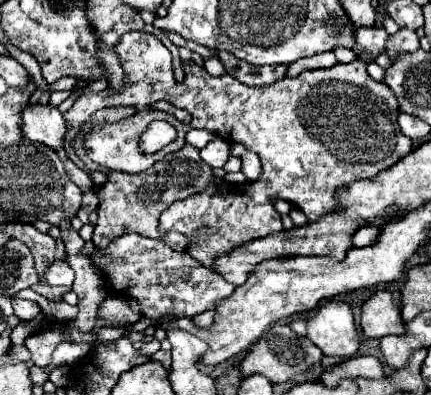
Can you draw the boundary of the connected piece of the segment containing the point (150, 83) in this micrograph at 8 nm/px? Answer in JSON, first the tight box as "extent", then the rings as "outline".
{"extent":[64,31,412,267],"outline":[[[142,31],[122,35],[116,43],[116,55],[124,67],[124,89],[114,91],[108,87],[100,93],[86,91],[64,113],[68,129],[64,149],[78,167],[84,169],[84,163],[76,157],[70,141],[74,141],[72,135],[78,133],[94,111],[114,105],[148,107],[160,99],[170,101],[174,107],[193,116],[191,128],[211,130],[224,141],[230,137],[230,141],[244,145],[262,159],[264,171],[256,181],[232,185],[214,177],[202,193],[176,201],[162,213],[162,233],[180,231],[192,239],[202,227],[214,231],[206,241],[194,241],[186,249],[204,267],[212,267],[216,253],[282,231],[284,227],[274,209],[274,199],[290,201],[308,221],[316,221],[336,209],[334,193],[344,183],[374,177],[380,169],[392,167],[412,151],[412,141],[398,125],[400,109],[392,89],[374,81],[366,71],[366,63],[360,59],[336,63],[328,69],[304,71],[298,77],[282,77],[276,83],[260,86],[244,85],[231,75],[212,77],[202,65],[187,61],[183,62],[184,81],[190,81],[190,87],[178,87],[170,67],[170,51],[160,45],[154,35]]]}

